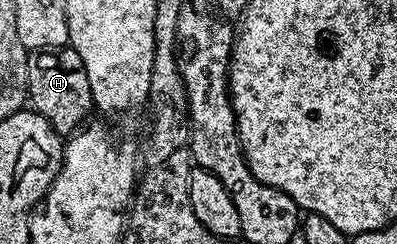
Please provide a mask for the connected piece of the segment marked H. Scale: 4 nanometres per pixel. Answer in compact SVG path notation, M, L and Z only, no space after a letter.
M62 47L52 51L33 51L29 53L27 63L28 104L34 113L43 115L56 133L72 135L86 124L88 113L94 112L91 87L79 59L79 51L71 47Z

